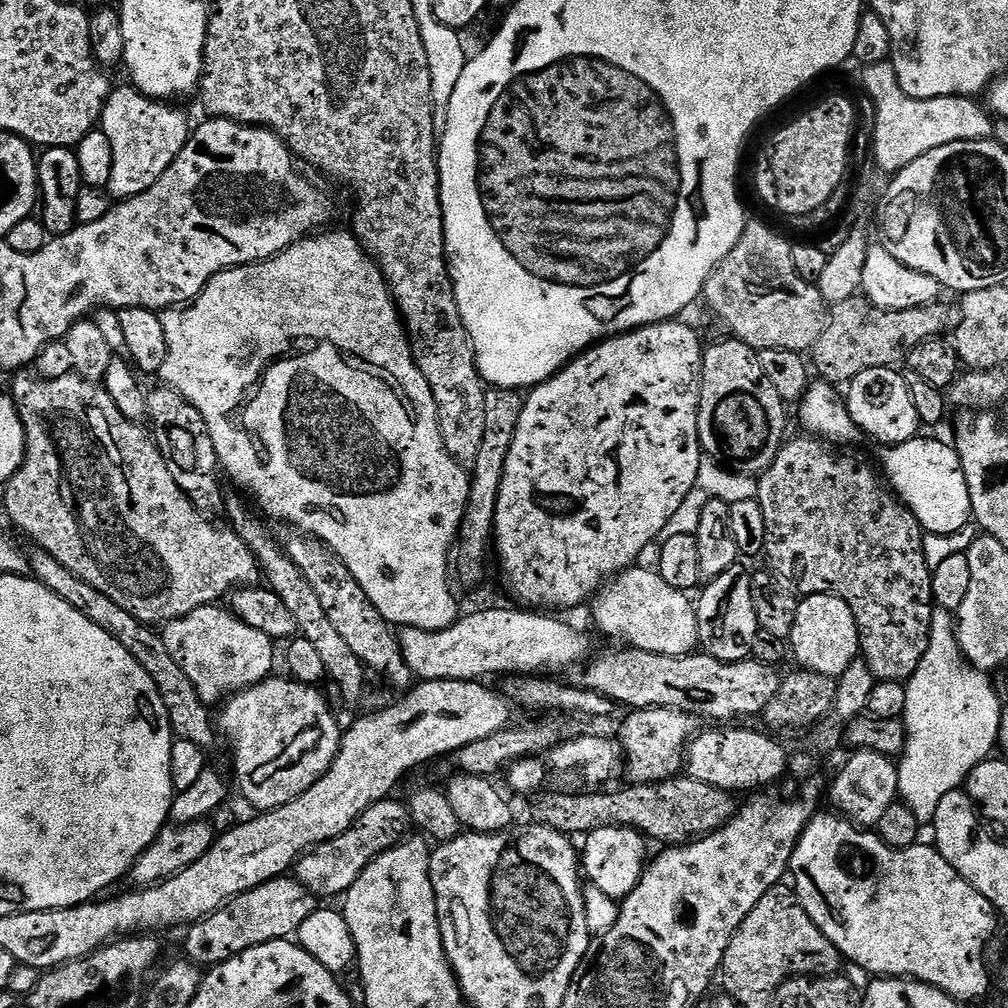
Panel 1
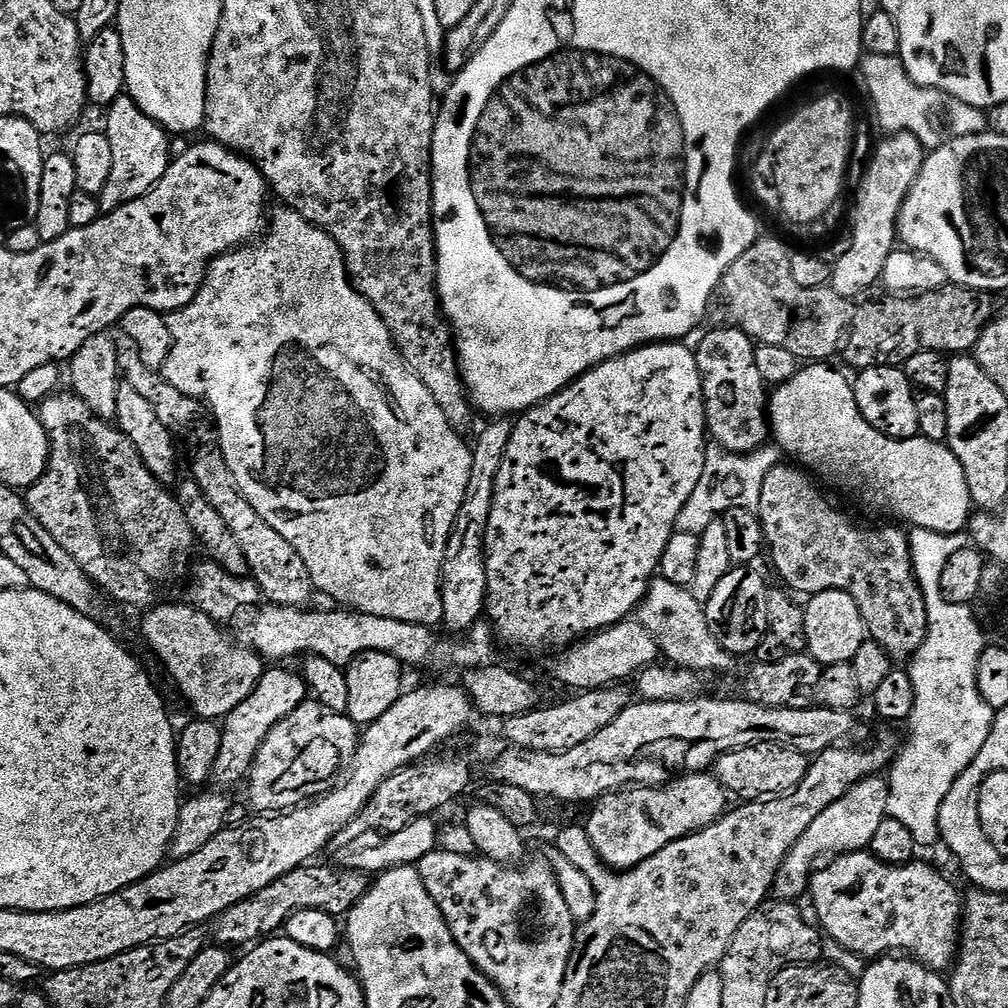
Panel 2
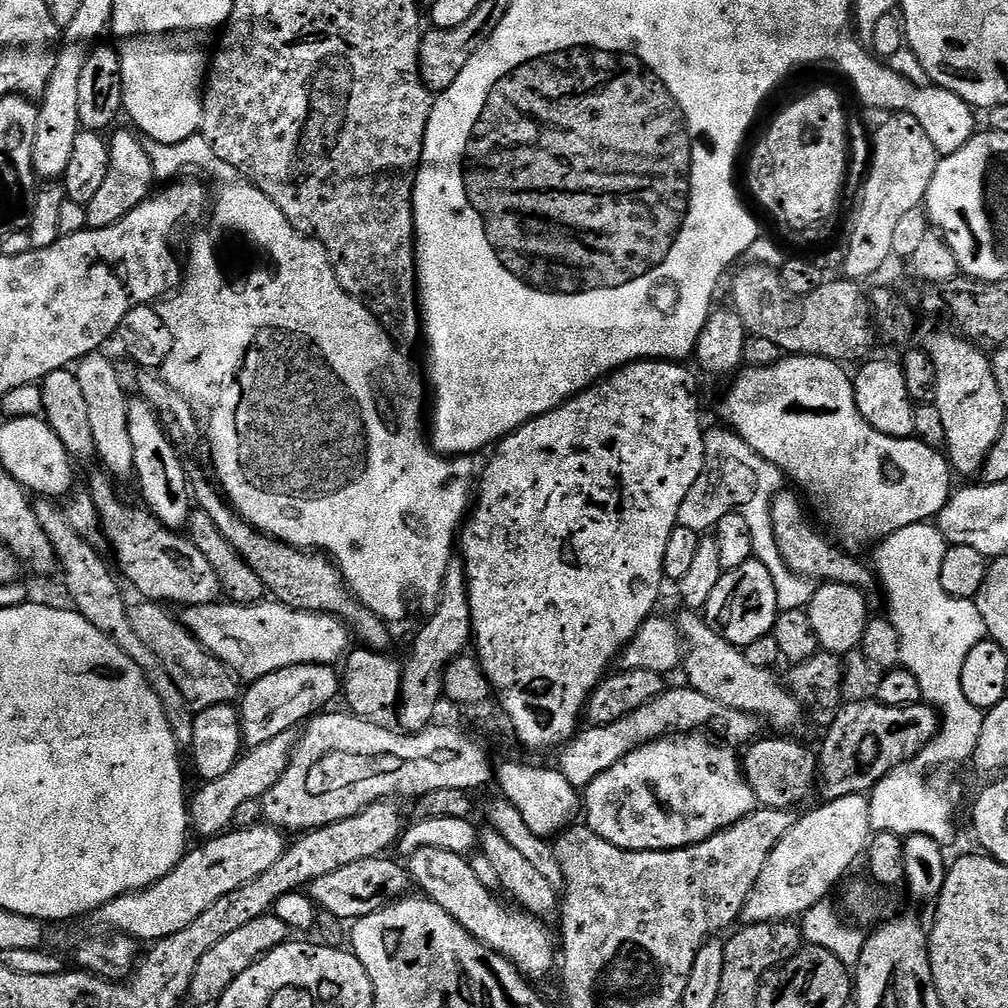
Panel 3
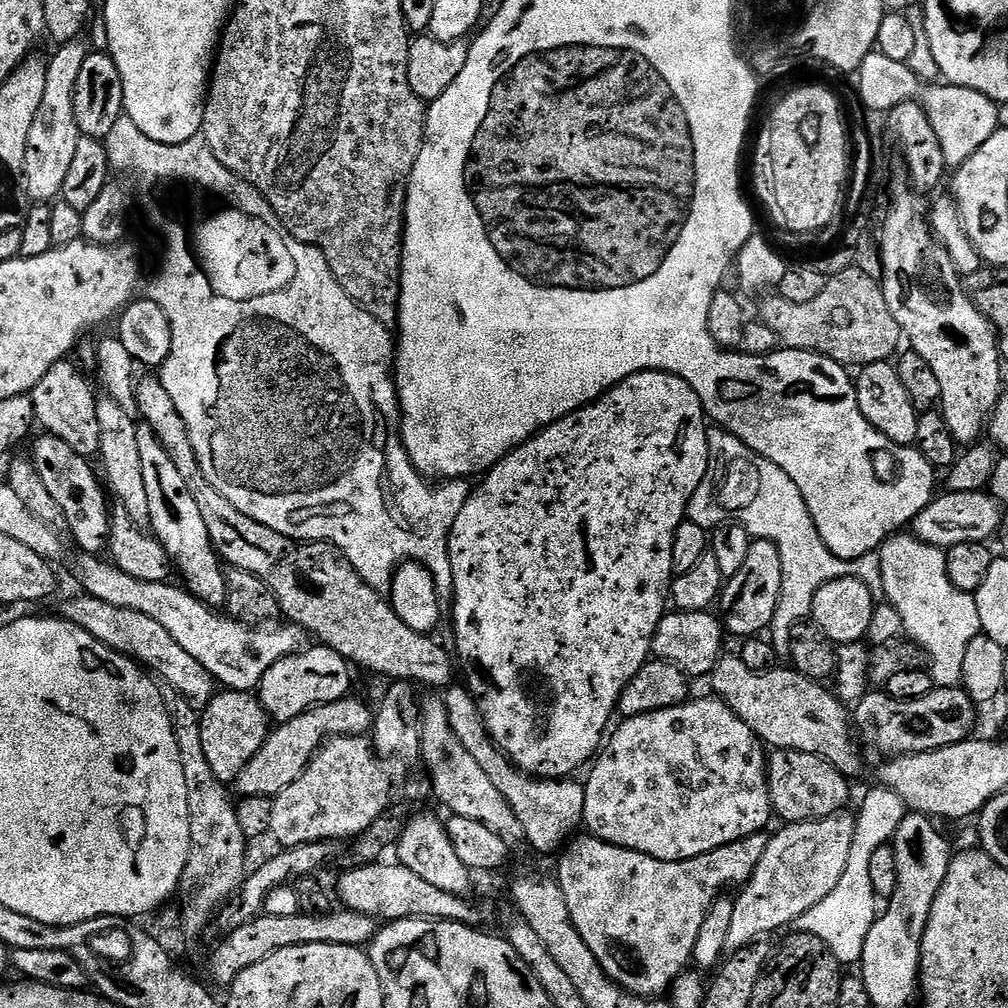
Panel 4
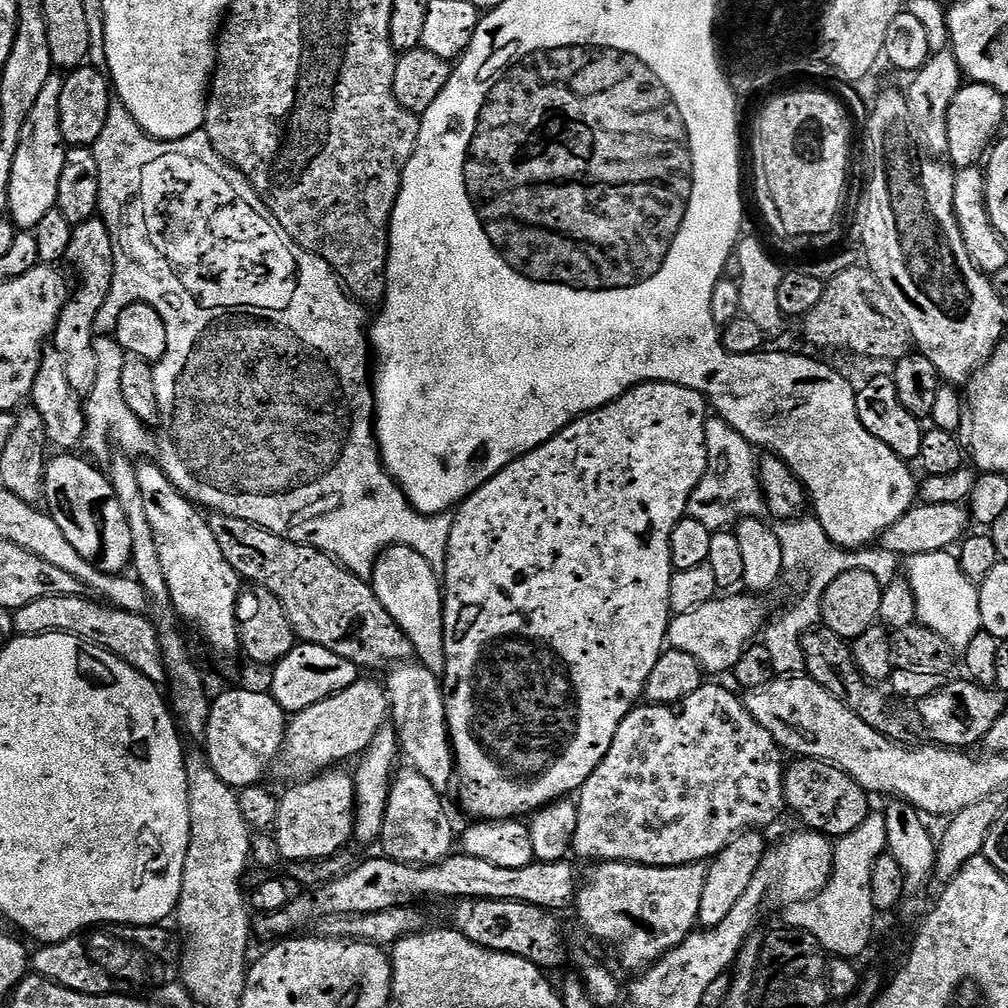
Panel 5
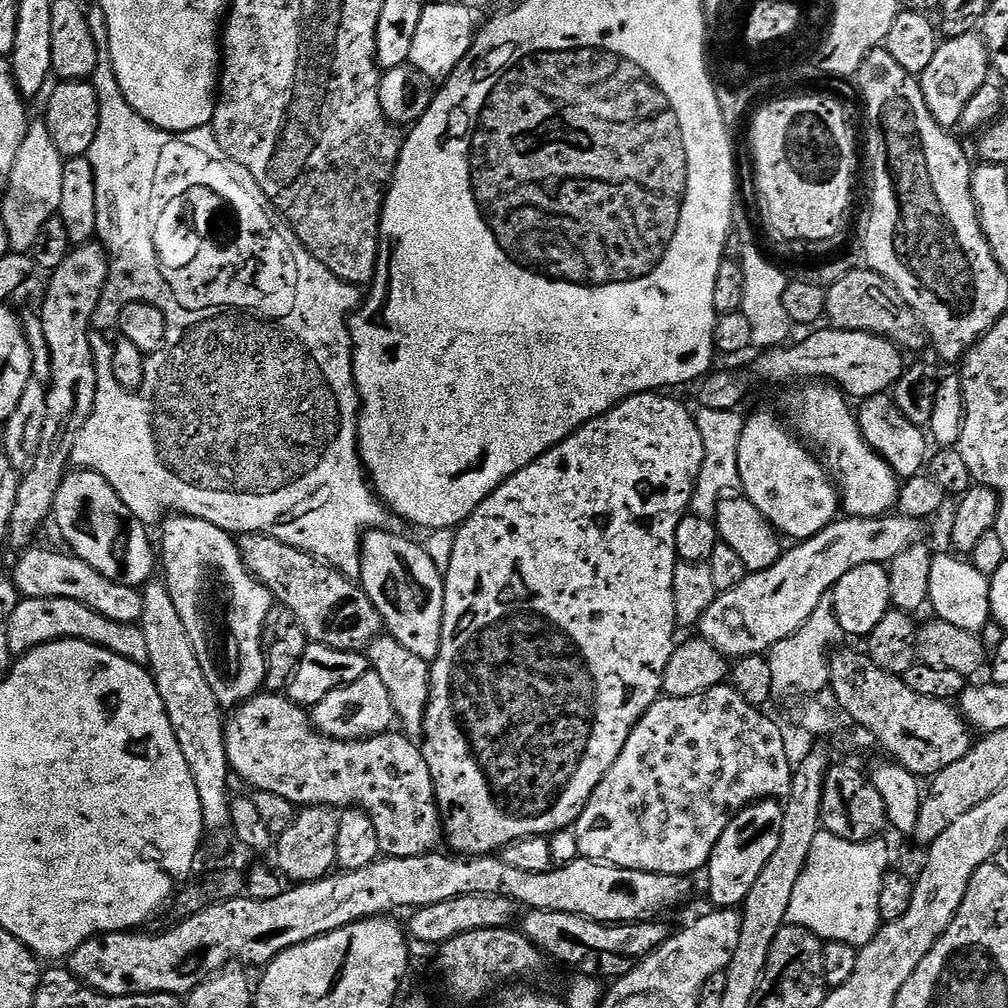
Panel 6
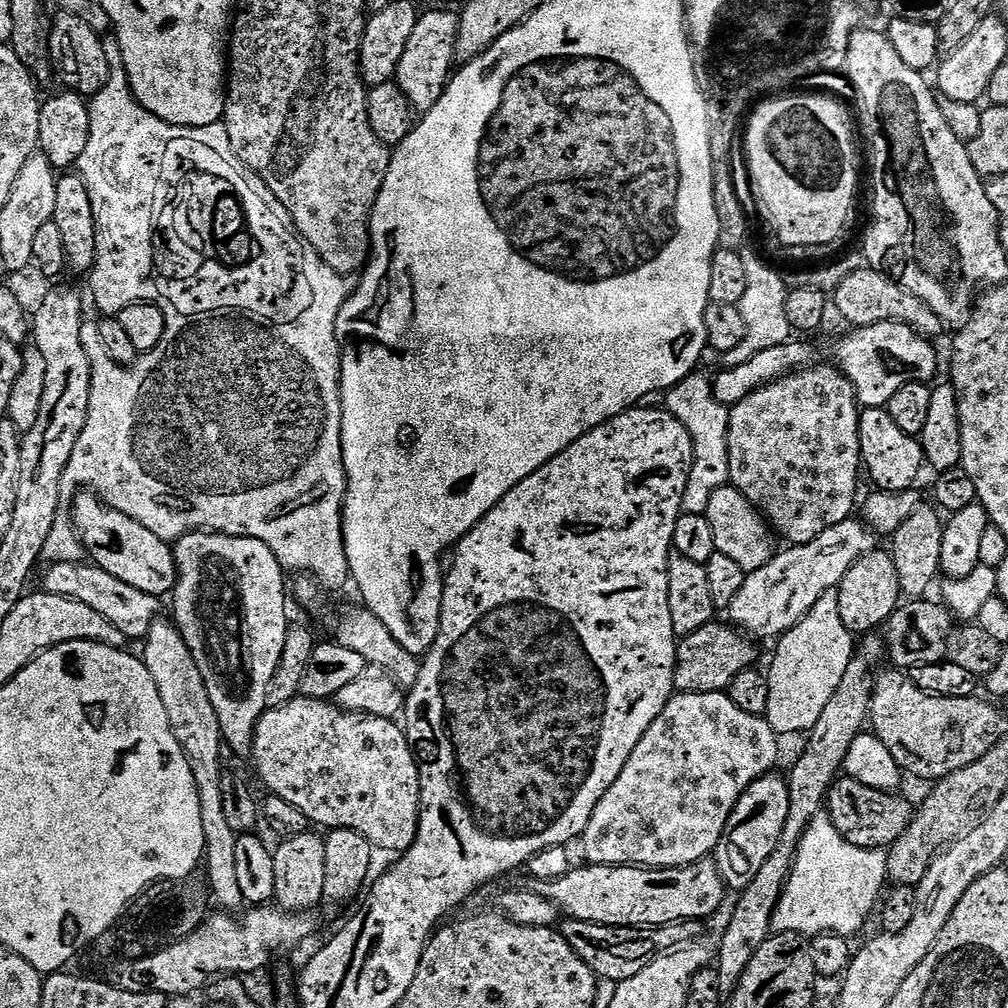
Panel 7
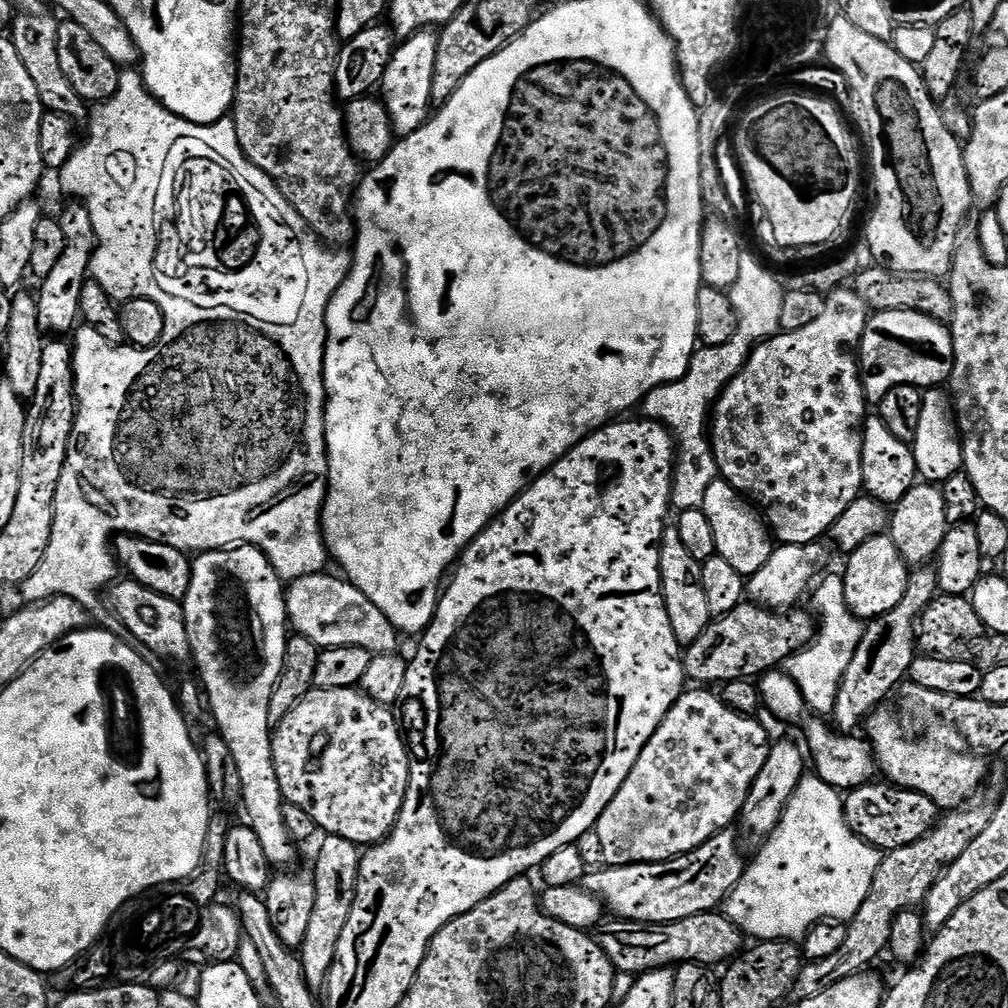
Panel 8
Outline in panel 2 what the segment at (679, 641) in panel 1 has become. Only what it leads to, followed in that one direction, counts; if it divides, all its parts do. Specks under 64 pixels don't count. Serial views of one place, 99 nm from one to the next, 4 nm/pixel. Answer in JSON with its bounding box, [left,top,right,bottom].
[638,578,734,672]

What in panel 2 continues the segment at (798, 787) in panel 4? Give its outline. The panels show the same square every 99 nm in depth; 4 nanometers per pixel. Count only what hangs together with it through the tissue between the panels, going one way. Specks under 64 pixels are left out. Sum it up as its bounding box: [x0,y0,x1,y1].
[714,744,810,801]

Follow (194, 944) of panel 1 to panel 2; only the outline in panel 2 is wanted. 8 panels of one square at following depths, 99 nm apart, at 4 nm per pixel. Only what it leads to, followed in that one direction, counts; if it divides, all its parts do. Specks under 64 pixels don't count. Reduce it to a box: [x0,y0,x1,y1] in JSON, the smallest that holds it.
[214,862,369,950]

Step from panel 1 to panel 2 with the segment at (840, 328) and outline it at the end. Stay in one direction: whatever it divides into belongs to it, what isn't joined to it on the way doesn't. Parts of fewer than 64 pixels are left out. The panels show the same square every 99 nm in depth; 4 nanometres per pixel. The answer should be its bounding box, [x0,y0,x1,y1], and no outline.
[842,283,994,370]

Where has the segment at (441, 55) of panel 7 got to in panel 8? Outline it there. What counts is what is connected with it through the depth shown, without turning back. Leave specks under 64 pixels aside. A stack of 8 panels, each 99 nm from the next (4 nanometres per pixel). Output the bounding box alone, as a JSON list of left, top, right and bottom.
[378,30,438,138]

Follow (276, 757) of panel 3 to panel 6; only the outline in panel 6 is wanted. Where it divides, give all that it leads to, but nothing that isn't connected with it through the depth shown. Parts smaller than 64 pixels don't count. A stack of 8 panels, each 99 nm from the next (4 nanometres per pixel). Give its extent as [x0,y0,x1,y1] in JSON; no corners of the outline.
[310,670,397,740]

